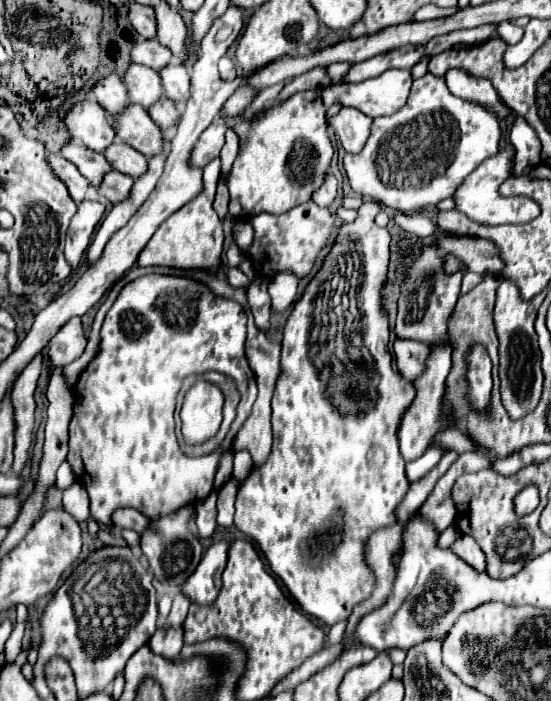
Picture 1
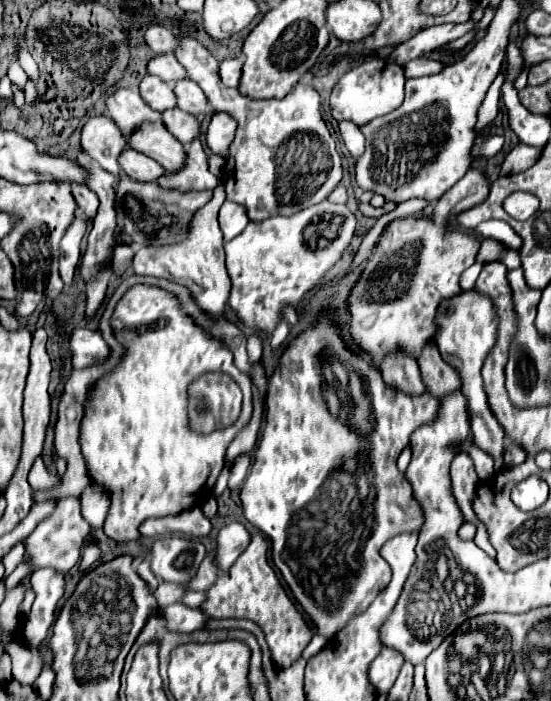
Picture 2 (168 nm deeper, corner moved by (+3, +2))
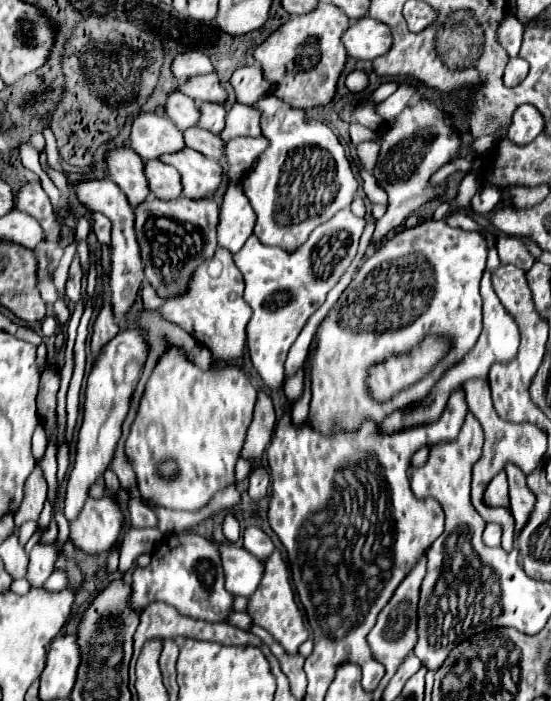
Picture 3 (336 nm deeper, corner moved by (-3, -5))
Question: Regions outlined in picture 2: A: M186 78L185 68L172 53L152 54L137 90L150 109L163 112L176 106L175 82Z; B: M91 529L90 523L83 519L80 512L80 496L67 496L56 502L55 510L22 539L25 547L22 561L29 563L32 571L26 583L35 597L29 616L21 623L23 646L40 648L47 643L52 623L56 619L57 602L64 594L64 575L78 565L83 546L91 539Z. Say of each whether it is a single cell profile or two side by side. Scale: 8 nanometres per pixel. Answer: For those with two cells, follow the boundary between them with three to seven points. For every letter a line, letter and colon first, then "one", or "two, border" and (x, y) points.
A: two, border (146, 73), (155, 74), (164, 81), (173, 84)
B: two, border (32, 572), (35, 569), (50, 567), (64, 574)

